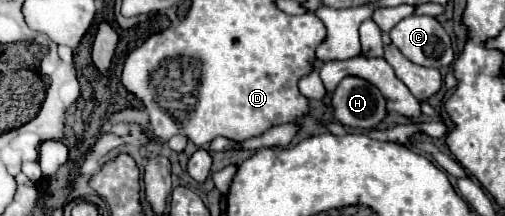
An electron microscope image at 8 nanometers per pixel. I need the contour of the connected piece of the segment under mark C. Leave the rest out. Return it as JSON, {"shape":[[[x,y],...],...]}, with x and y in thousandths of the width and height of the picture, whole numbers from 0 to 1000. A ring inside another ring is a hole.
{"shape":[[[806,74],[770,148],[770,167],[818,296],[877,315],[901,278],[893,176],[857,74]]]}

